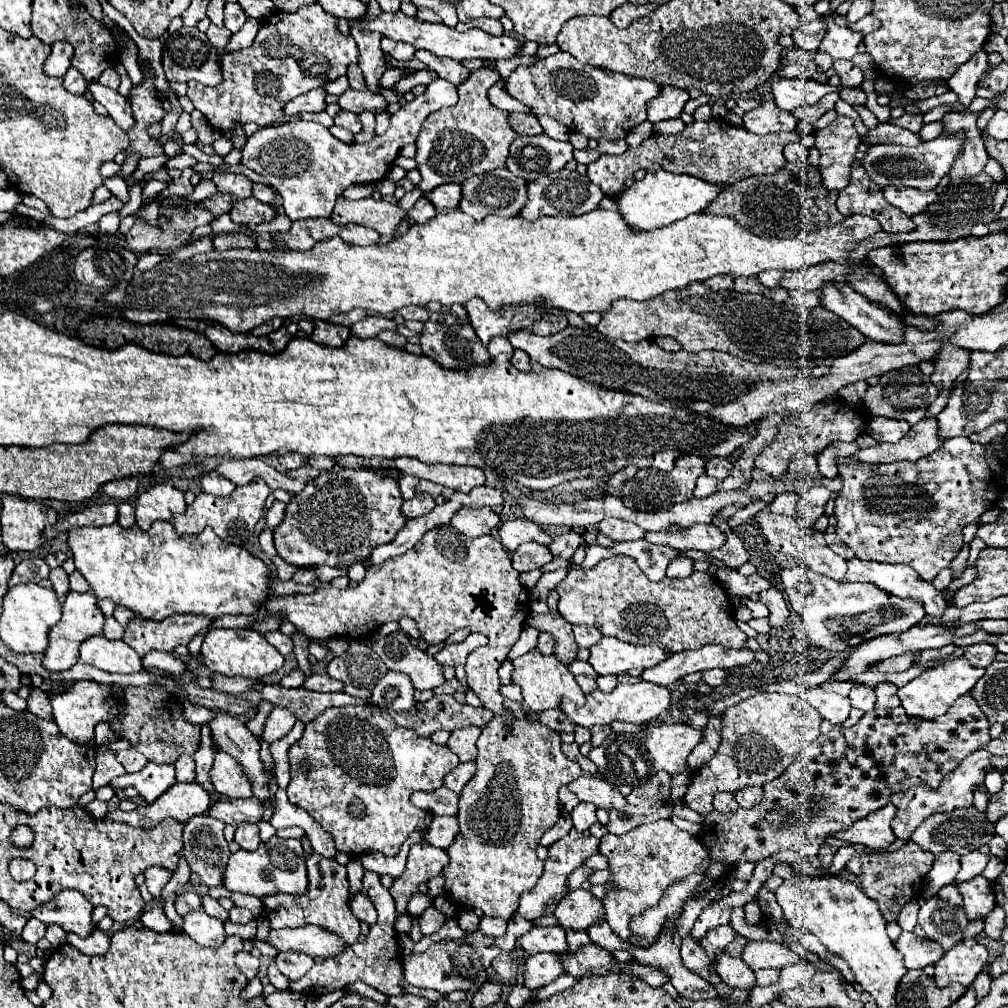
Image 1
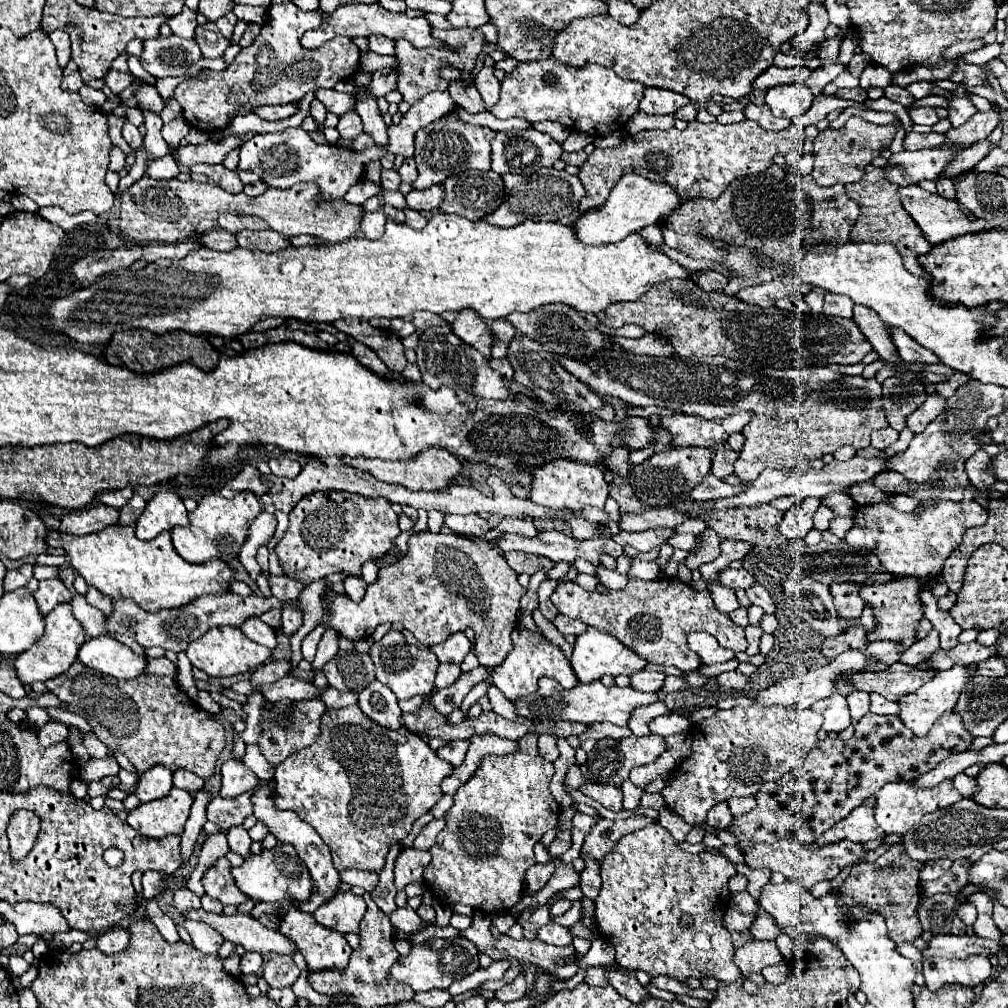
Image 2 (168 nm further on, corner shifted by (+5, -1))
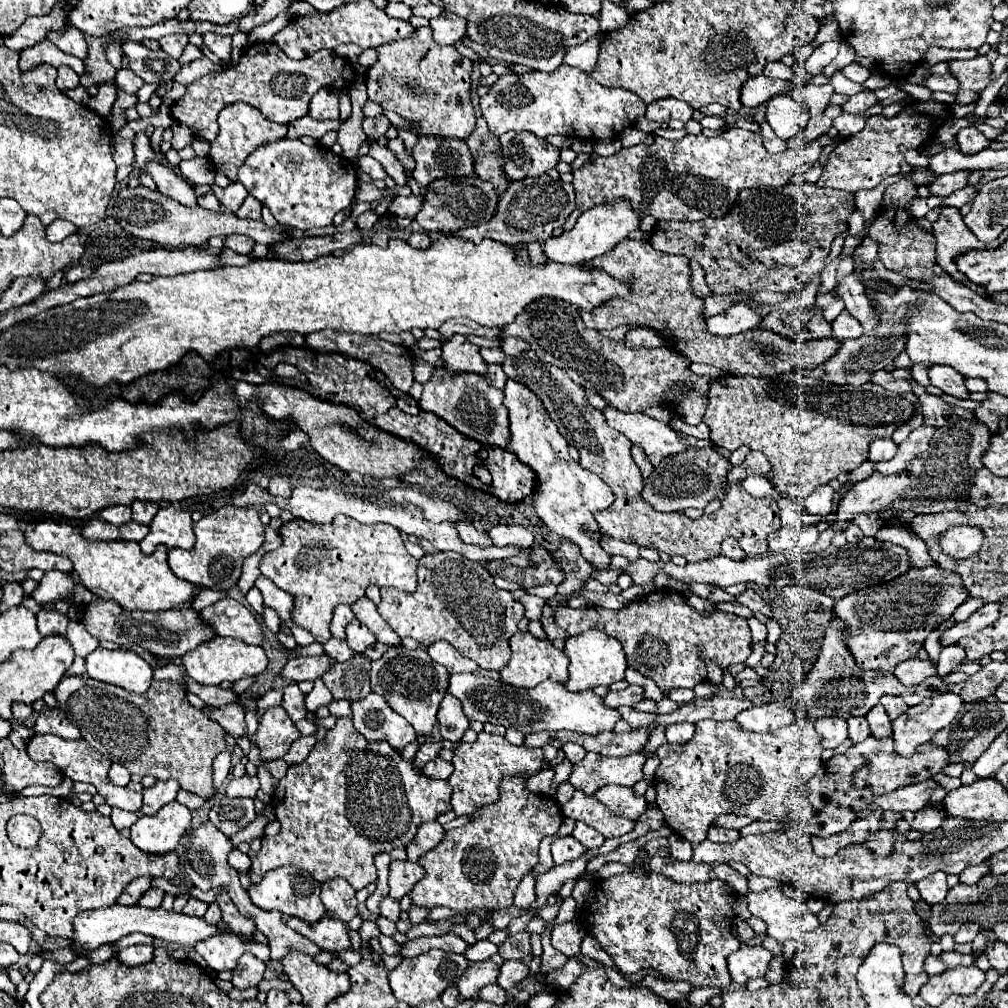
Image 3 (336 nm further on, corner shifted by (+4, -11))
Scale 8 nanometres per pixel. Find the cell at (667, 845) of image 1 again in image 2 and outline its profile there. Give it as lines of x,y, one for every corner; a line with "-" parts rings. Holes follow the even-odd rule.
652,823
640,831
634,831
630,835
624,835
616,849
612,853
608,853
600,865
600,871
602,871
602,889
600,889
600,895
598,899
594,901
596,903
596,911
594,911
594,921
596,921
596,927
600,931
602,937
606,937
612,947
616,949
616,963
626,967
628,971
646,971
648,975
652,977
658,977
658,975
666,975
666,977
672,977
676,981
688,981
690,977
694,979
704,979
704,977
714,977
722,983
738,983
742,979
738,967
732,963
732,955
734,955
734,945
732,945
732,937
730,937
730,931
726,931
724,923
722,923
722,917
724,917
724,901
730,901
730,889
728,889
728,879
736,875
736,869
734,865
722,857
722,855
712,855
712,853
706,853
706,857
702,853
698,855
690,855
690,853
684,853
676,847
676,841
674,837
664,829
660,827
658,823

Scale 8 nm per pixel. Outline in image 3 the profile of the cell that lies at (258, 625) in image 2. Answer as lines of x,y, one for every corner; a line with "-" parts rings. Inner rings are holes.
221,599
215,605
201,611
201,617
207,619
217,635
227,635
241,639
249,645
263,645
263,629
255,615
235,599

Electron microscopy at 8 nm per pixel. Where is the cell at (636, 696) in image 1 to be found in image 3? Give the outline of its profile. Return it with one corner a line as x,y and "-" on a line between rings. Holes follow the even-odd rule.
475,673
453,675
449,679
449,693
455,695
465,709
469,719
477,719
481,723
497,723
503,727
515,727
521,733
537,733
537,731
579,731
587,735
597,735
601,731
613,731
615,723
621,719
617,709
609,709
599,695
593,691
571,693
563,687
563,683
543,681
535,689
515,689
505,685
501,679
491,679

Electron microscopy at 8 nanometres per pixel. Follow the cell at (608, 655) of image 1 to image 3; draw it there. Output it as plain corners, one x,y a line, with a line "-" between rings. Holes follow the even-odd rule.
585,631
581,635
569,637
565,641
563,653
571,661
569,663
569,681
565,683
565,687
569,691
587,691
587,689
595,689
599,685
611,685
615,681
625,679
627,661
625,661
623,649
617,639
613,639
601,631

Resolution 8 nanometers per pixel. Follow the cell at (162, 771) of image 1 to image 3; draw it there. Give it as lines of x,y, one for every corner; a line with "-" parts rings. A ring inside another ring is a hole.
157,781
153,787
143,789
143,815
155,815
163,805
175,801
175,795
179,791
177,781

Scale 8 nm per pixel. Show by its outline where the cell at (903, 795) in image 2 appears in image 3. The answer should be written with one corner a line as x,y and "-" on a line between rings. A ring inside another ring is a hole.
939,801
939,803
933,803
931,807
925,807
925,809
917,811
915,819
911,821
911,829
919,831
919,833
929,833
929,831
941,827
945,819
947,819
947,813
945,813
945,809

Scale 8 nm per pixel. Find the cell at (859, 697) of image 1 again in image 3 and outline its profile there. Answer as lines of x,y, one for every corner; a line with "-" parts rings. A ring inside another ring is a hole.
849,717
847,725
849,725
849,737
853,739
853,743
863,741
871,733
869,723
867,723
865,717

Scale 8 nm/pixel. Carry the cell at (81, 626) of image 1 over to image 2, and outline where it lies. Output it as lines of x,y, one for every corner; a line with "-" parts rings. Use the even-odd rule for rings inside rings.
62,603
62,605
54,607
44,617
44,625
46,625
46,629
44,629
42,637
34,643
34,647
30,647
28,651
14,657
14,671
20,679
20,683
24,683
24,685
32,685
36,681
44,681
44,679
62,675
76,661
76,653
78,653
80,645
86,641
82,625
72,615
70,603

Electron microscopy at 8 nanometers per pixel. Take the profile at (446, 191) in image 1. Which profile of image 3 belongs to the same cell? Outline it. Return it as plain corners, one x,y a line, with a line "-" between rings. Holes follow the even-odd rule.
409,195
409,197
397,197
391,205
389,205
389,213
397,215
397,217
409,217
413,219
419,209
423,207
425,197
423,195

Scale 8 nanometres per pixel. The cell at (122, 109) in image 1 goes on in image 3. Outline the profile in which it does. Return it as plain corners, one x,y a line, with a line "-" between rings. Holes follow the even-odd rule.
149,161
145,171
153,177
153,181
157,183
157,189
163,195
173,197
173,199
177,199
179,203
183,203
187,207
197,205
197,195
193,193
193,187
187,181
183,181
179,175
175,175
171,169
167,169
165,165
161,165
157,161

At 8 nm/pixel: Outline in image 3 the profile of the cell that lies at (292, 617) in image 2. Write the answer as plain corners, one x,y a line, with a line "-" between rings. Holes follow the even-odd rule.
259,577
255,581
255,587
261,591
264,604
275,610
281,620
291,619
295,611
295,597
291,593
285,593
283,589
279,589
269,577

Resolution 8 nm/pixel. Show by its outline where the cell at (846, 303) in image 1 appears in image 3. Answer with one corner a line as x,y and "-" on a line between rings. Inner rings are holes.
931,365
927,369
931,385
939,387
943,393
959,397
959,399
967,399
969,391
965,389
963,377
959,377
959,373
955,373
955,369
947,367
947,365

